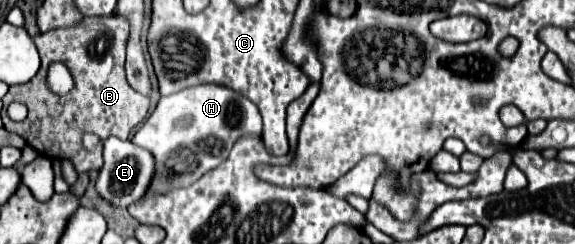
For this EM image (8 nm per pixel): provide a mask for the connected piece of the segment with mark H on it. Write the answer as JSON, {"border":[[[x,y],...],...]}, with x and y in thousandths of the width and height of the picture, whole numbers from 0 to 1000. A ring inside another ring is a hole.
{"border":[[[341,348],[317,365],[303,389],[282,398],[264,455],[264,471],[254,488],[254,504],[237,537],[237,553],[226,570],[233,594],[257,611],[268,635],[271,701],[268,725],[254,775],[250,799],[282,799],[299,775],[327,766],[337,742],[344,742],[355,709],[390,668],[400,635],[403,594],[424,561],[424,553],[452,553],[456,545],[456,480],[431,406],[421,389],[410,389],[407,373],[383,357],[383,348]],[[337,627],[341,684],[327,701],[306,701],[292,652],[299,635],[320,635]]]}

